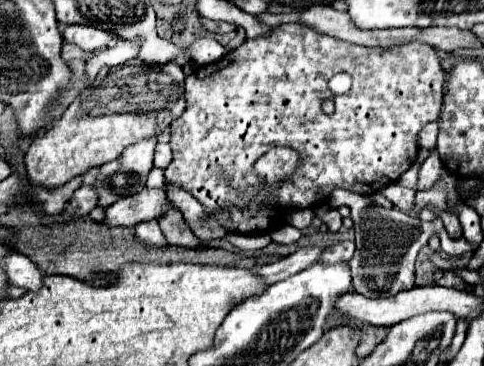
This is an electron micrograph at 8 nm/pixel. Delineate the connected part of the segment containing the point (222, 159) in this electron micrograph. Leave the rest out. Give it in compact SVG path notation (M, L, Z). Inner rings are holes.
M282 24L266 36L246 38L222 60L200 66L186 78L186 110L170 124L174 160L164 170L166 182L182 186L206 210L214 210L220 202L244 202L252 194L252 186L260 186L252 174L256 158L274 146L290 146L304 154L304 170L276 190L288 210L324 202L334 186L370 196L394 184L412 166L418 156L418 132L426 124L438 122L442 94L444 70L438 52L428 44L412 42L392 48L366 48L340 42L300 24ZM338 72L346 72L354 80L344 96L332 96L328 90L328 80ZM328 98L336 102L336 112L330 116L322 112L322 102Z

